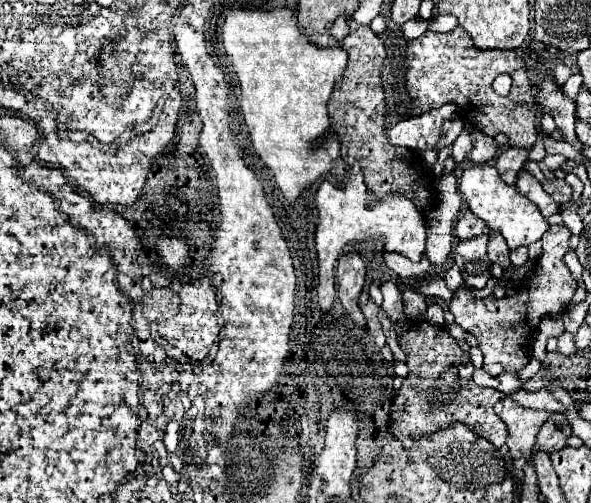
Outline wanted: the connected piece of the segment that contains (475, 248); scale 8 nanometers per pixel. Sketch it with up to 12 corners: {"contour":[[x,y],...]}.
{"contour":[[487,235],[461,241],[455,263],[469,287],[491,279]]}

